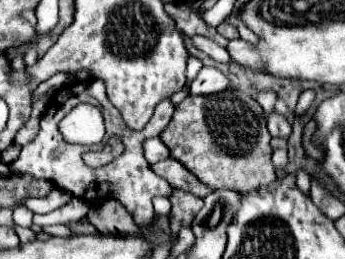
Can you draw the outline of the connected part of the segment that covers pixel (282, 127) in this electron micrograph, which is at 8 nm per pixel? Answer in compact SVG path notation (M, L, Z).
M274 112L274 114L268 116L268 132L276 138L288 138L290 132L292 132L292 126L286 122L284 116Z

